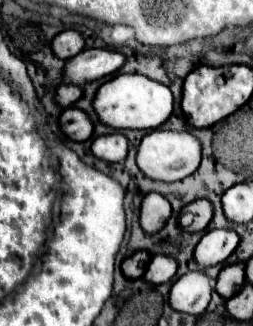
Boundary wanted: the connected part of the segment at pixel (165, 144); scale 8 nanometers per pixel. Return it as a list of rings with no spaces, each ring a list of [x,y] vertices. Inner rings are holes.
[[[154,130],[146,134],[138,146],[136,164],[142,174],[158,182],[176,182],[182,180],[200,166],[200,142],[190,132],[172,132],[172,130]]]

